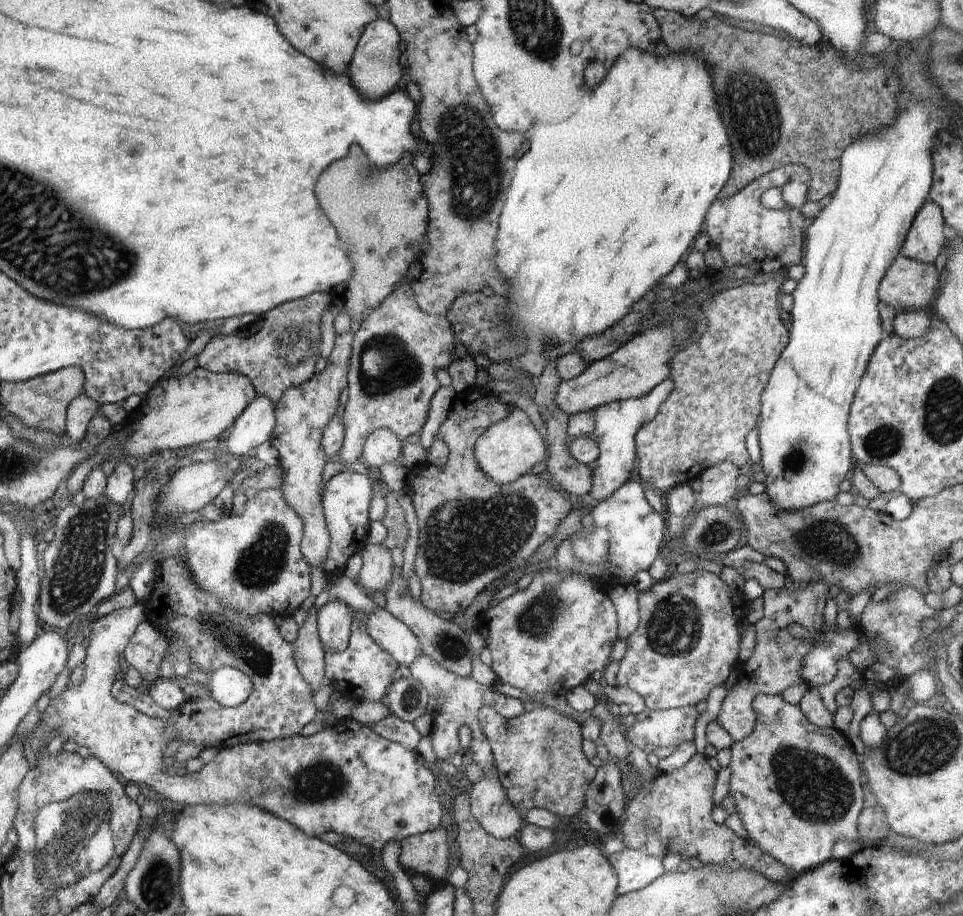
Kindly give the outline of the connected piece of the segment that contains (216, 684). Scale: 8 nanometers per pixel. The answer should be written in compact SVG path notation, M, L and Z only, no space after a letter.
M223 665L210 673L211 697L226 708L238 708L252 694L252 680L240 670Z

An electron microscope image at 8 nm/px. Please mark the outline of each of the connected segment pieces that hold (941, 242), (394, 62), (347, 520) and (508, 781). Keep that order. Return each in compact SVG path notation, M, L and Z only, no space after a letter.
M928 200L916 212L900 254L918 262L934 263L945 248L944 219L939 206Z
M374 20L370 22L356 45L354 56L347 68L352 86L366 98L366 100L382 100L390 92L402 86L406 78L401 74L400 50L398 44L401 38L398 29L388 20Z
M343 470L332 476L324 486L321 500L331 542L328 556L322 564L324 568L322 572L328 577L337 577L342 574L348 559L354 554L361 553L368 544L366 529L370 522L368 512L370 512L370 502L372 502L372 492L374 492L374 479L370 473L359 474Z
M482 706L478 720L486 735L494 755L494 764L502 788L506 790L509 801L525 813L532 808L546 808L556 816L576 816L586 804L586 790L596 776L596 767L590 764L582 748L581 724L566 714L556 712L554 707L536 708L522 713L516 718L508 718L492 706Z

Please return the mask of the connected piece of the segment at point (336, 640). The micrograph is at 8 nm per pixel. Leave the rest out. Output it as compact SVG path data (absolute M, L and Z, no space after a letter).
M329 599L317 614L318 636L326 652L344 652L351 634L351 606L343 600Z

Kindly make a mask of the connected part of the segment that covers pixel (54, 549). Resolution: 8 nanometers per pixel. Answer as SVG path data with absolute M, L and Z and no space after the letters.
M102 495L96 500L85 500L82 506L71 505L60 511L54 526L54 539L44 552L44 576L41 577L38 592L37 612L42 628L61 630L68 628L74 620L87 622L88 614L96 604L111 597L116 591L116 524L118 520L130 514L124 512L121 506L112 504L106 496Z

